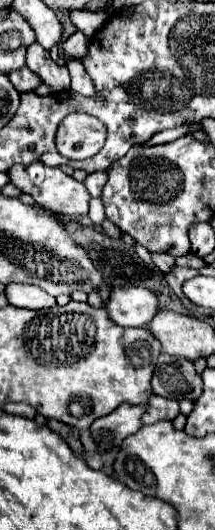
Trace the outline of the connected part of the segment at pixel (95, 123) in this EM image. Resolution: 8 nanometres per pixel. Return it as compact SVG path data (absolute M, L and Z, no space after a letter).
M71 113L67 115L57 129L57 149L67 159L77 159L77 141L105 139L107 127L93 115Z

